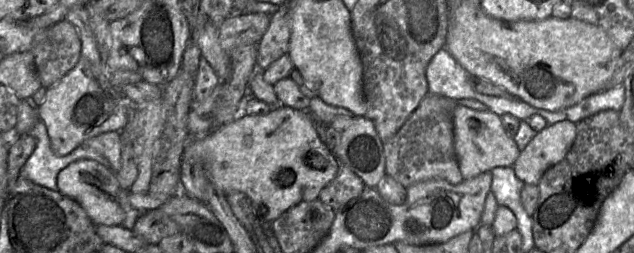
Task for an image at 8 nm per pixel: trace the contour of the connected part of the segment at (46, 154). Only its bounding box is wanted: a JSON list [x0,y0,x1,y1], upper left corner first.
[19,121,109,191]

